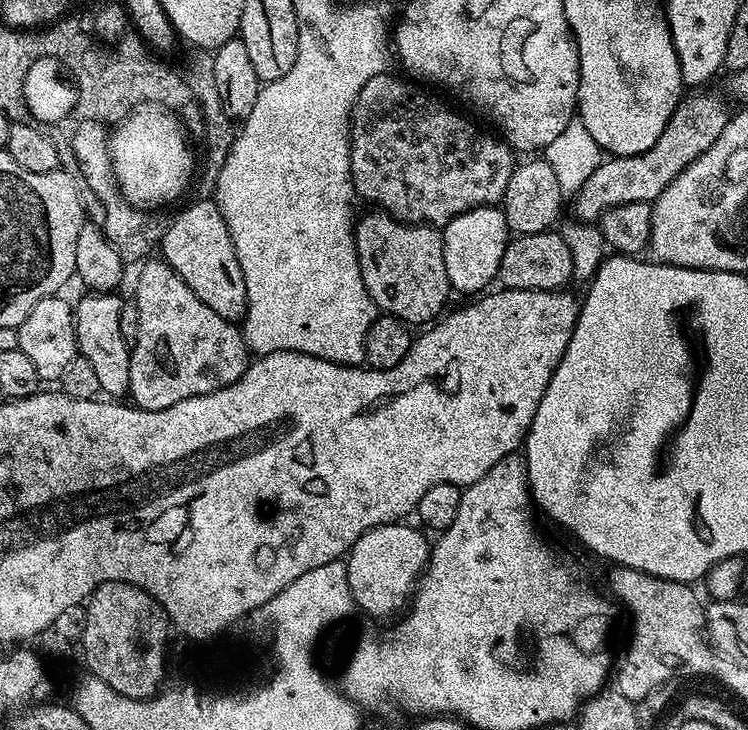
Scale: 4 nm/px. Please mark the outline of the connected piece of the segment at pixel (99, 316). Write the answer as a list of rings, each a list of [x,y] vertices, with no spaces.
[[[96,290],[84,294],[80,301],[75,301],[76,347],[79,355],[85,356],[94,366],[101,393],[108,398],[124,398],[129,395],[130,386],[130,342],[122,338],[120,325],[121,297],[116,297],[108,290]]]

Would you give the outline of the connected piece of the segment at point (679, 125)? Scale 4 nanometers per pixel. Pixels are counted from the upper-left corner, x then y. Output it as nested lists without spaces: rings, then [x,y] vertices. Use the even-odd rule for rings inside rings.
[[[704,90],[697,92],[700,92],[697,96],[685,95],[681,99],[680,105],[670,114],[670,122],[666,122],[666,130],[662,130],[658,142],[654,142],[650,150],[633,156],[609,155],[601,159],[598,170],[594,170],[594,174],[590,174],[590,178],[586,178],[586,182],[582,182],[574,194],[577,221],[596,222],[603,212],[614,206],[656,201],[666,186],[670,186],[670,182],[674,182],[674,178],[678,178],[678,174],[690,166],[690,162],[714,146],[718,134],[722,134],[726,128],[730,108],[718,97],[707,96]]]

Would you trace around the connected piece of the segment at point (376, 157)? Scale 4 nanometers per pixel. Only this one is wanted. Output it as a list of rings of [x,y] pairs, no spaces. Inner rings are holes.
[[[386,70],[370,78],[370,82],[362,86],[352,107],[350,135],[355,195],[359,199],[361,196],[364,200],[373,200],[377,209],[387,212],[395,220],[433,226],[448,224],[455,216],[471,208],[499,205],[514,167],[513,149],[499,135],[475,128],[466,117],[447,108],[438,97],[423,92],[419,83],[400,76],[391,76],[391,71]]]

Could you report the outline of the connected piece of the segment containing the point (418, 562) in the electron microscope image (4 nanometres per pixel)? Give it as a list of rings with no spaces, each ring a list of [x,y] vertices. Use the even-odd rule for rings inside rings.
[[[408,522],[383,524],[366,530],[346,553],[350,590],[355,607],[372,616],[392,616],[405,611],[428,567],[430,540]]]

